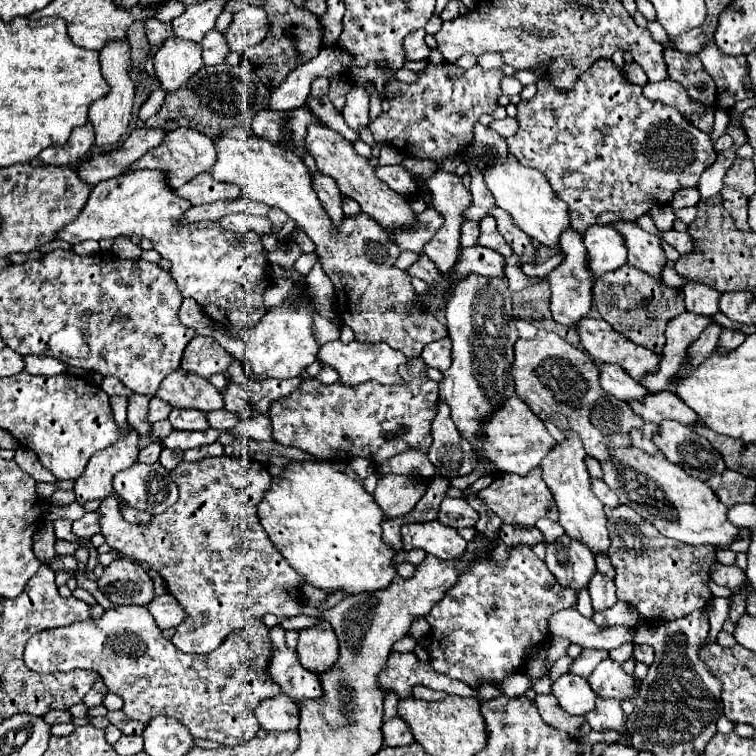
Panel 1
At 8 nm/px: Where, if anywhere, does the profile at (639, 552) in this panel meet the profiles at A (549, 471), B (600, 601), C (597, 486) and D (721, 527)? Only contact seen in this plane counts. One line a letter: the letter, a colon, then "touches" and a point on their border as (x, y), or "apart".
A: touches (608, 530)
B: touches (615, 589)
C: touches (612, 507)
D: touches (665, 535)

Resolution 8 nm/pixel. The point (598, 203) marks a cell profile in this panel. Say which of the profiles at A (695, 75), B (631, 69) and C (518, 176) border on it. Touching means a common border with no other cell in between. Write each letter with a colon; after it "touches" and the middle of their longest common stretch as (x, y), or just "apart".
A: touches (688, 92)
B: touches (632, 81)
C: touches (549, 184)

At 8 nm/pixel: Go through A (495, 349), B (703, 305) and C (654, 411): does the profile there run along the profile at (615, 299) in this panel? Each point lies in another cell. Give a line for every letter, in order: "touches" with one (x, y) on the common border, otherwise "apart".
A: apart
B: touches (683, 299)
C: apart

